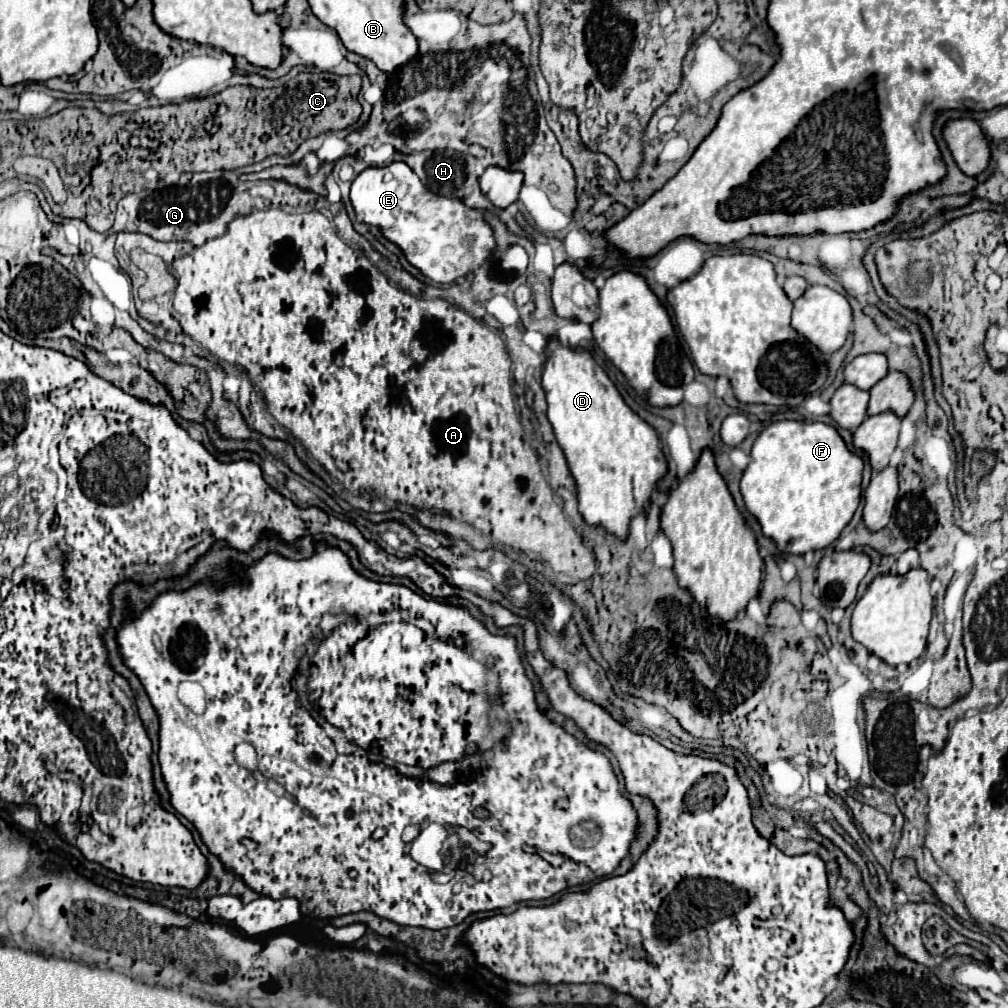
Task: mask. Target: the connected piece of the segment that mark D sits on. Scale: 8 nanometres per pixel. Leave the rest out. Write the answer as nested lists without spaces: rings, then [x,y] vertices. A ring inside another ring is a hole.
[[[557,338],[551,340],[547,348],[543,390],[549,404],[549,422],[565,454],[569,472],[577,484],[577,502],[583,520],[589,526],[605,528],[619,540],[627,540],[631,518],[645,512],[645,506],[651,500],[653,486],[659,484],[667,474],[667,460],[661,450],[657,432],[623,402],[615,384],[607,378],[603,368],[597,366],[597,362],[587,350],[563,348]]]

